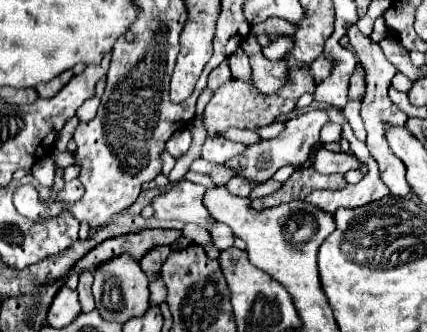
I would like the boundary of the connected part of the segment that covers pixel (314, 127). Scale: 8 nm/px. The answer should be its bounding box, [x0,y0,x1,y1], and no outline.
[226,108,328,182]

